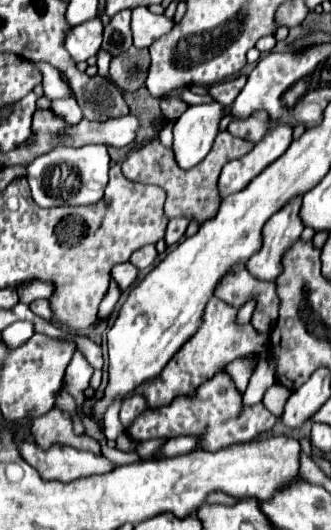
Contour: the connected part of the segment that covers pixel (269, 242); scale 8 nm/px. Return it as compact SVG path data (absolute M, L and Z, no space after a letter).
M301 198L299 202L291 202L283 210L279 210L279 214L271 216L271 222L267 222L267 226L263 228L263 250L259 250L259 254L255 254L255 258L247 262L247 270L253 278L261 282L275 282L283 272L283 254L299 240L303 232L303 222L299 222L299 208L301 208Z

